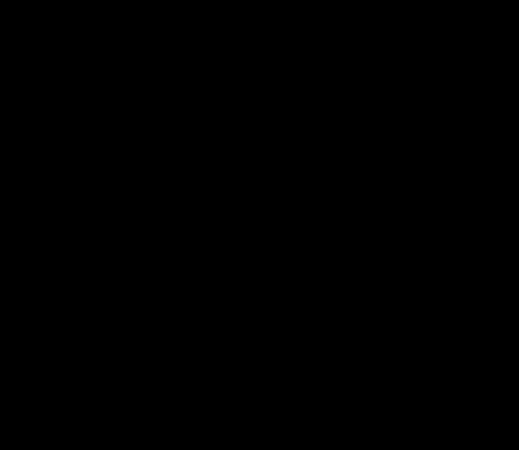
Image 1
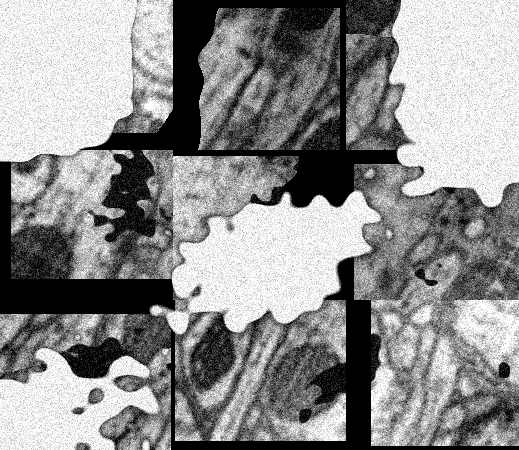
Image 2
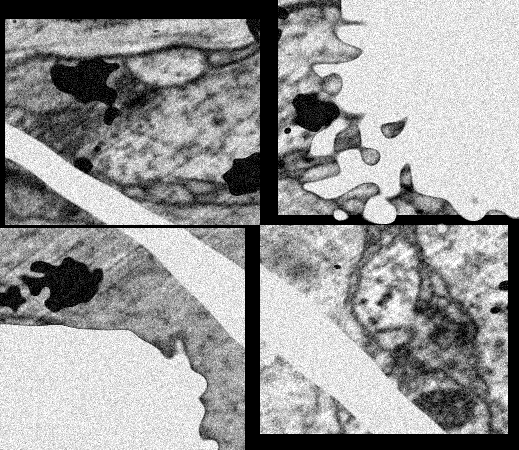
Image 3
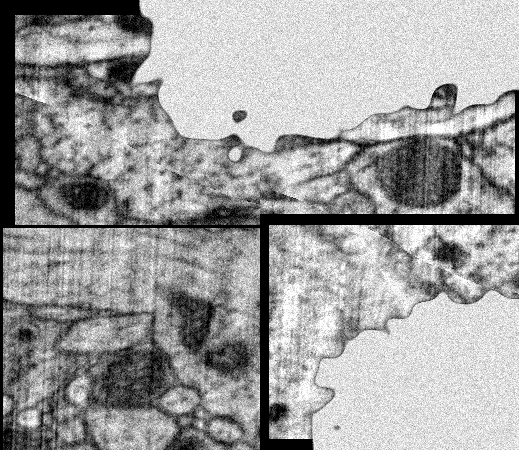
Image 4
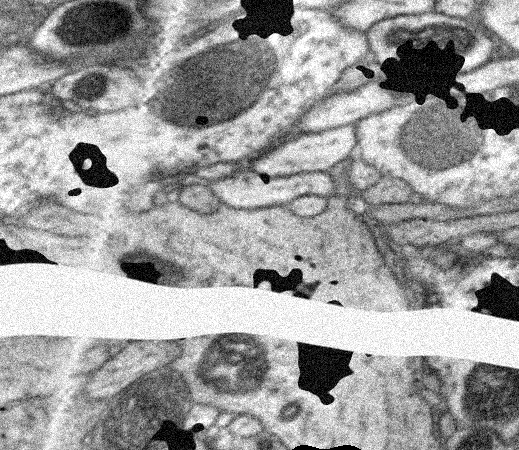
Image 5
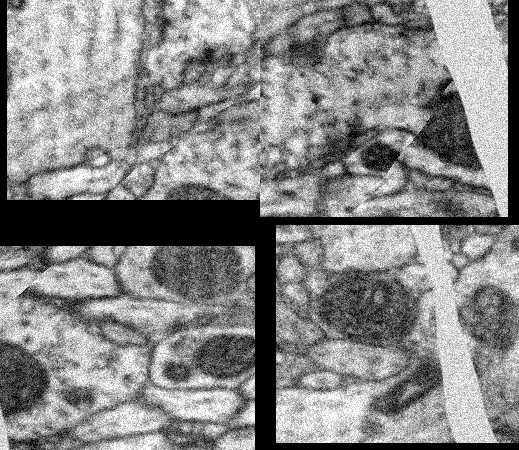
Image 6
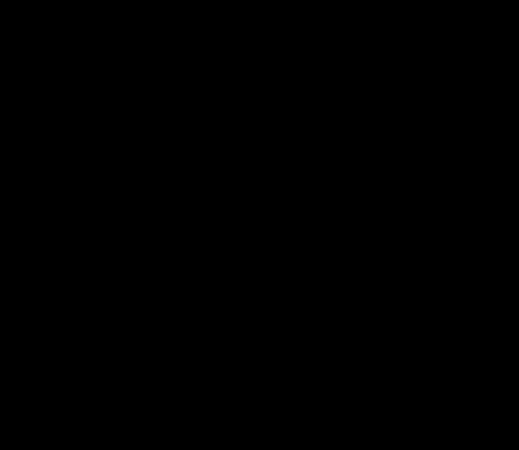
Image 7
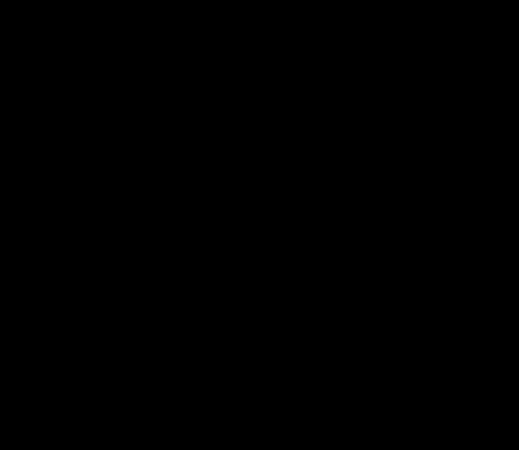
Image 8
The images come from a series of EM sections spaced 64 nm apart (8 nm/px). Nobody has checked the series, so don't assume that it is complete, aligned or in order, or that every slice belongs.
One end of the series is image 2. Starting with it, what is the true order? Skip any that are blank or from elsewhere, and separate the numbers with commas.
2, 5, 6, 4, 3

